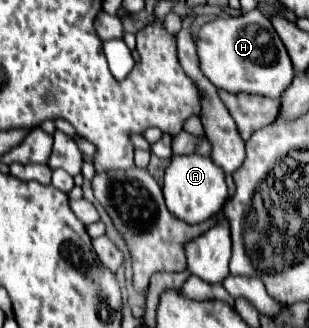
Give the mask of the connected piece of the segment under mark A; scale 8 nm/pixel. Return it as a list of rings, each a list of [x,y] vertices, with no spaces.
[[[172,156],[170,166],[166,168],[166,176],[164,176],[164,198],[166,198],[166,206],[168,210],[188,222],[188,224],[198,224],[202,220],[208,220],[212,214],[216,214],[226,196],[228,196],[228,186],[226,186],[226,176],[224,170],[214,164],[214,160],[210,156]]]

